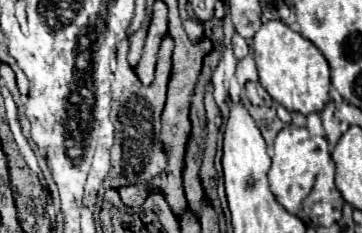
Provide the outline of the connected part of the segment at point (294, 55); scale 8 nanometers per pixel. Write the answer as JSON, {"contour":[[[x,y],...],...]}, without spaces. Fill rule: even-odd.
{"contour":[[[270,20],[260,26],[252,42],[254,42],[252,48],[254,48],[260,82],[276,102],[280,102],[290,112],[296,110],[302,114],[320,112],[330,102],[330,96],[328,96],[330,66],[324,54],[310,40],[290,30],[284,22]]]}

